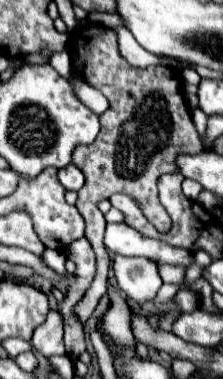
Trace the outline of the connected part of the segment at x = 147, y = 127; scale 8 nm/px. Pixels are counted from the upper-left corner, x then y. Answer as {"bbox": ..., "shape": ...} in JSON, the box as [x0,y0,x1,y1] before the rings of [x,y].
{"bbox":[67,24,203,324],"shape":[[[99,24],[75,28],[69,34],[67,52],[71,52],[71,66],[73,66],[75,74],[79,74],[87,84],[97,88],[109,100],[109,110],[105,110],[99,116],[101,118],[101,130],[97,134],[97,140],[93,140],[93,144],[81,144],[73,152],[73,164],[77,168],[81,168],[83,174],[85,174],[85,184],[79,190],[77,210],[85,218],[85,224],[87,224],[85,226],[85,238],[91,242],[91,246],[95,250],[95,256],[97,256],[97,274],[95,274],[87,294],[83,296],[83,300],[79,300],[75,304],[75,308],[73,308],[73,316],[83,324],[91,316],[91,312],[95,310],[99,298],[105,294],[107,272],[109,272],[109,266],[111,266],[109,254],[107,254],[105,244],[103,244],[105,216],[101,214],[97,204],[101,200],[113,196],[115,192],[131,194],[133,198],[137,198],[141,202],[143,214],[149,218],[149,222],[155,224],[155,228],[161,228],[163,232],[167,232],[171,228],[171,218],[161,208],[161,204],[157,200],[157,178],[161,174],[167,174],[167,172],[177,172],[177,156],[181,156],[181,154],[197,154],[203,148],[201,148],[197,130],[195,130],[193,120],[191,120],[191,110],[189,110],[187,100],[185,100],[185,96],[181,92],[181,74],[175,68],[169,68],[169,66],[149,66],[149,68],[131,66],[119,52],[117,32],[113,28],[105,28],[105,26],[99,26]]]}

